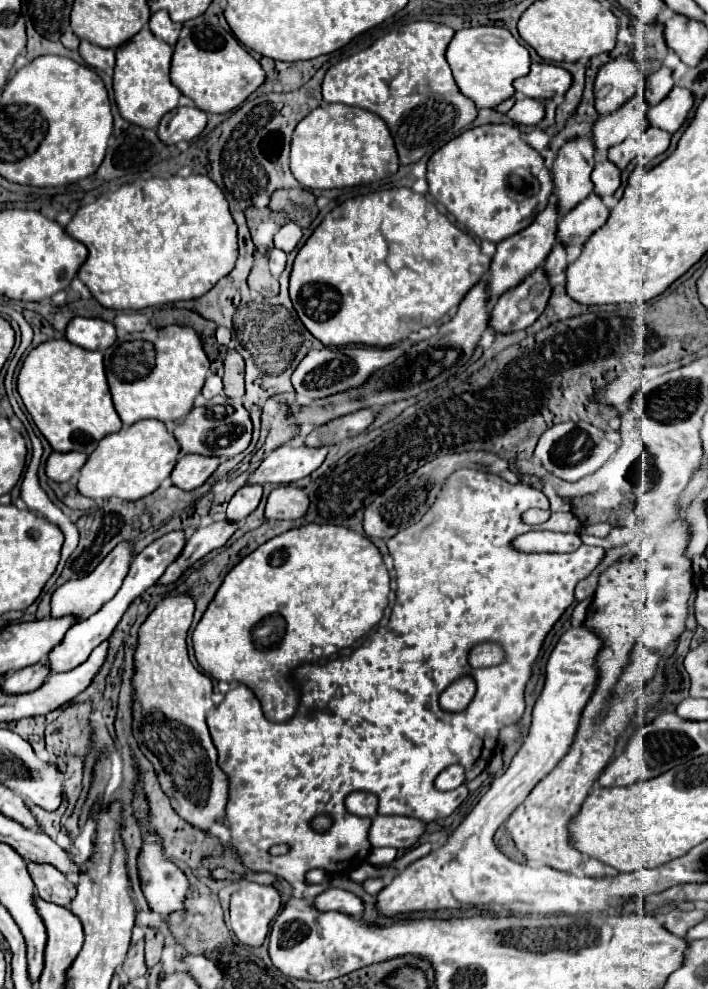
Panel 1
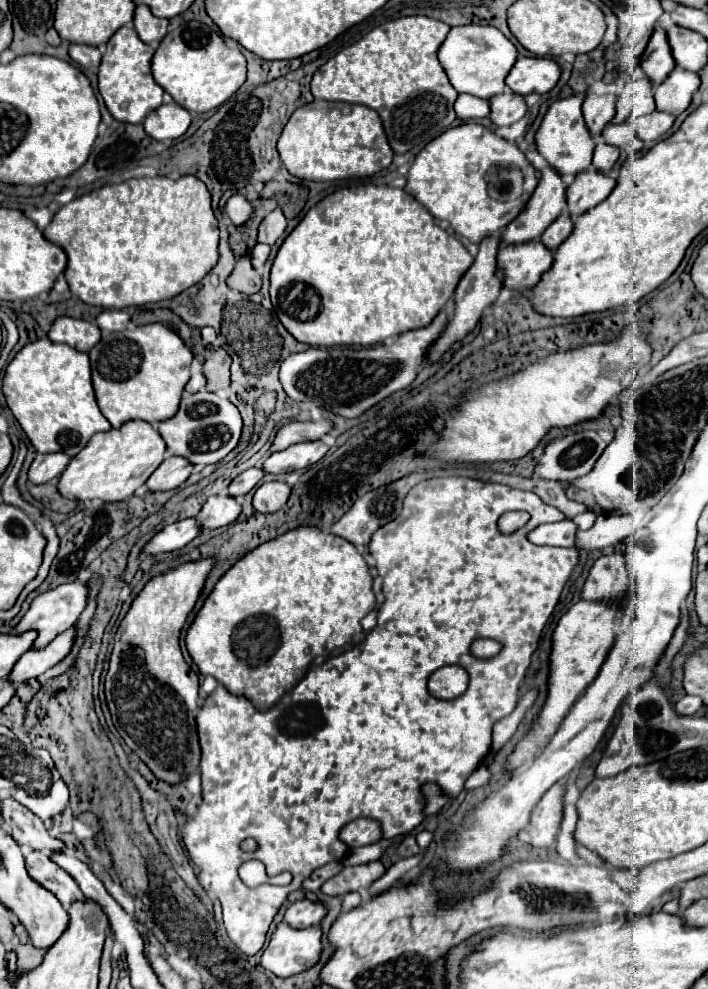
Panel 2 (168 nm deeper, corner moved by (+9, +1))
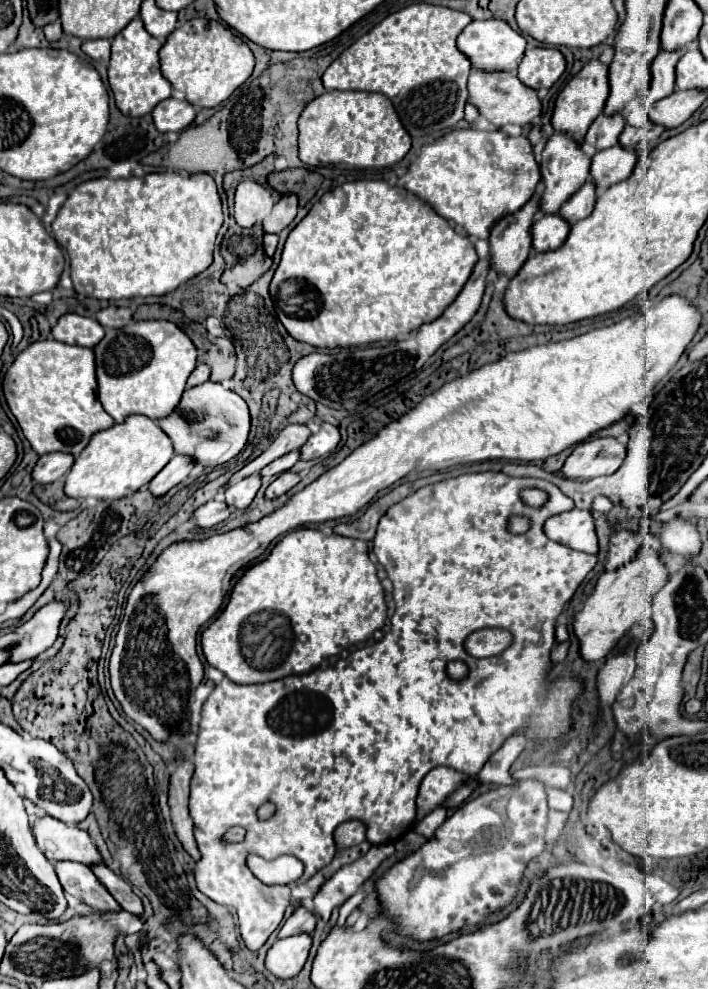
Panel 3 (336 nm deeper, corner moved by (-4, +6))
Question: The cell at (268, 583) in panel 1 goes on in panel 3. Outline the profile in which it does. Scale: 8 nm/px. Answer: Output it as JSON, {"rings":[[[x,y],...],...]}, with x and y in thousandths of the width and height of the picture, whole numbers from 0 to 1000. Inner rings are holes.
{"rings":[[[421,534],[404,540],[373,566],[347,574],[311,623],[285,639],[282,651],[294,671],[316,679],[328,690],[373,692],[441,679],[463,663],[477,661],[494,651],[517,649],[542,631],[542,595],[531,572],[520,564],[517,548],[480,540],[458,540],[446,534]]]}

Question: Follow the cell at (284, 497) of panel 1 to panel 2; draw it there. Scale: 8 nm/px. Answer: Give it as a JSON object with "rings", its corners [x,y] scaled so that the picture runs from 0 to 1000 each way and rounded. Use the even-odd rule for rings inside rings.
{"rings":[[[397,486],[371,488],[357,501],[357,513],[363,519],[388,519],[403,511],[403,507],[408,505],[408,498],[411,498],[411,492],[405,488],[397,488]]]}

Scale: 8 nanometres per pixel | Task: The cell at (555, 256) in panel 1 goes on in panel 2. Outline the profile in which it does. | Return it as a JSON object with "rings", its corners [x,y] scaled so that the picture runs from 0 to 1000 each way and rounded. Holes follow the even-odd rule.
{"rings":[[[795,213],[764,238],[764,244],[770,250],[775,250],[778,254],[784,254],[801,240],[804,236],[809,234],[809,221],[801,213]]]}

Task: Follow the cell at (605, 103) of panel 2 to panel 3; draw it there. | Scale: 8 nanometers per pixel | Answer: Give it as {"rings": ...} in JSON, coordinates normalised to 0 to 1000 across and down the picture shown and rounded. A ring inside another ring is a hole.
{"rings":[[[876,113],[864,115],[864,117],[856,117],[856,115],[847,115],[831,129],[831,135],[828,135],[828,146],[836,146],[847,152],[853,150],[864,150],[873,146],[873,138],[881,129],[881,119]]]}

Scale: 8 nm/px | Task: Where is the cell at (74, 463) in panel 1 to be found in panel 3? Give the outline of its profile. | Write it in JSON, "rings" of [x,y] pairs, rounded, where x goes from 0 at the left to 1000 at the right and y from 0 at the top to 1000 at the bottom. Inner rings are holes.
{"rings":[[[73,457],[73,459],[62,459],[56,461],[56,465],[48,471],[45,483],[54,489],[71,489],[79,487],[85,481],[90,481],[105,469],[105,461],[93,459],[93,457]]]}

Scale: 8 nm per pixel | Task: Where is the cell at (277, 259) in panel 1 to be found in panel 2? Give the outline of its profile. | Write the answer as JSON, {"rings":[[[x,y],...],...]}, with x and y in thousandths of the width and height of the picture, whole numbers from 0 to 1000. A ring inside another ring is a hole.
{"rings":[[[363,246],[357,252],[355,252],[355,266],[360,272],[369,272],[374,268],[380,260],[380,248],[371,248],[371,246]]]}

